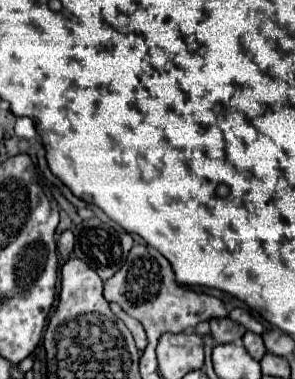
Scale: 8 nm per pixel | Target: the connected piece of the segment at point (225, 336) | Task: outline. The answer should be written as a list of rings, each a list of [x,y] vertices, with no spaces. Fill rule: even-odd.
[[[225,317],[225,319],[211,319],[211,337],[215,339],[215,343],[233,343],[233,341],[241,341],[241,337],[245,335],[245,327],[235,323],[233,319]]]

